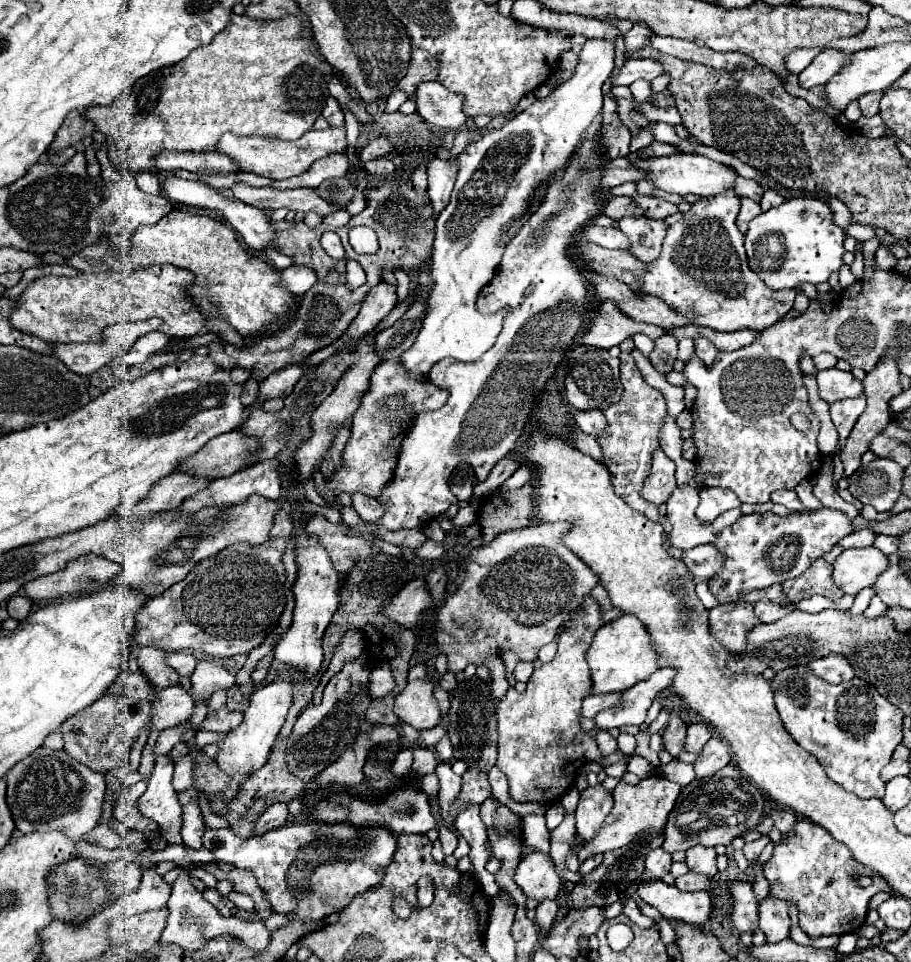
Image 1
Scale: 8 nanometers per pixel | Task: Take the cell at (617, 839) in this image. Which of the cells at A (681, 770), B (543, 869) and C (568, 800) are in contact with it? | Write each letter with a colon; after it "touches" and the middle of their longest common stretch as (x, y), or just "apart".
A: touches (669, 779)
B: apart
C: apart

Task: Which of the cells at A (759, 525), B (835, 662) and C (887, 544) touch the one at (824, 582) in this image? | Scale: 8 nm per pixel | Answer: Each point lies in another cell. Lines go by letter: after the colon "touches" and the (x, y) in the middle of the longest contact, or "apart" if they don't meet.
A: touches (803, 571)
B: apart
C: apart

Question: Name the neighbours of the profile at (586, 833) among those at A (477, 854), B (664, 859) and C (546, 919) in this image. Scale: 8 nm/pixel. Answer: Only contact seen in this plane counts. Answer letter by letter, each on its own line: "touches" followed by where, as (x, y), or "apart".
A: apart
B: apart
C: apart

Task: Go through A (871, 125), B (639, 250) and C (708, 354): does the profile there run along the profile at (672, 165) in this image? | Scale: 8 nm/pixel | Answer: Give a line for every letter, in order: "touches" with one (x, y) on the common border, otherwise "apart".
A: apart
B: apart
C: apart

